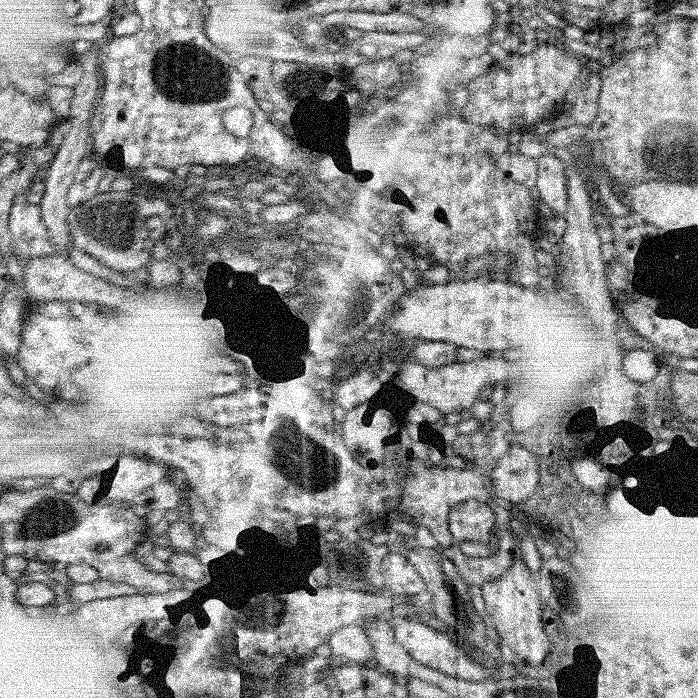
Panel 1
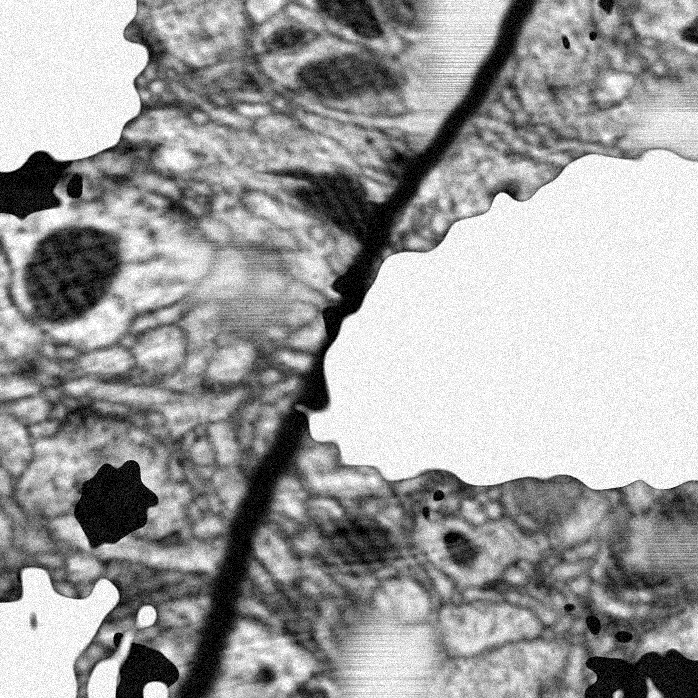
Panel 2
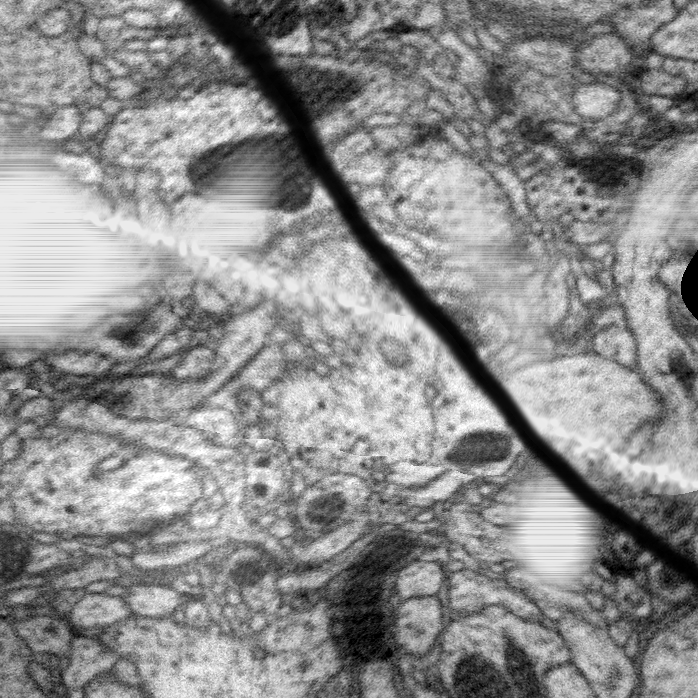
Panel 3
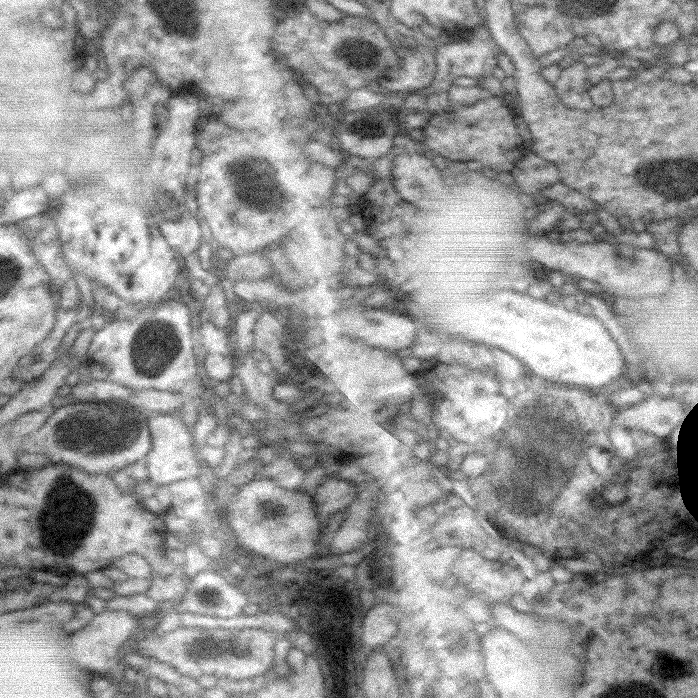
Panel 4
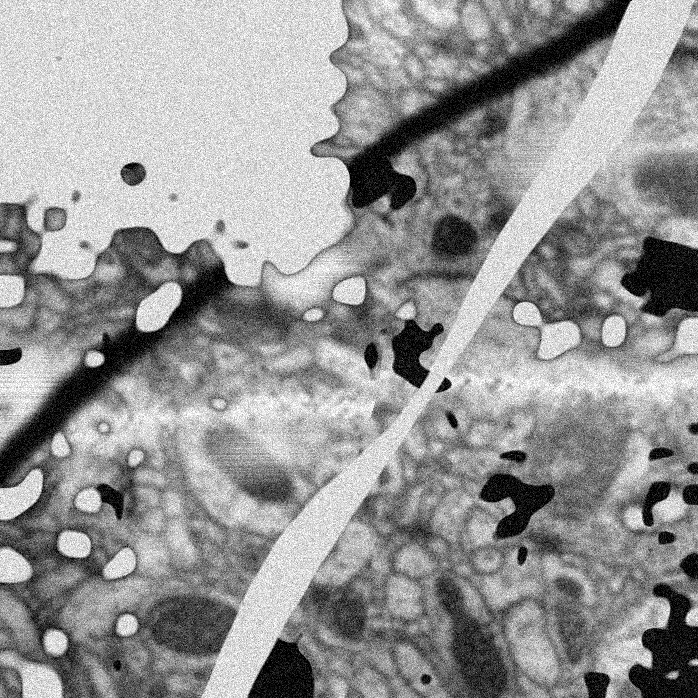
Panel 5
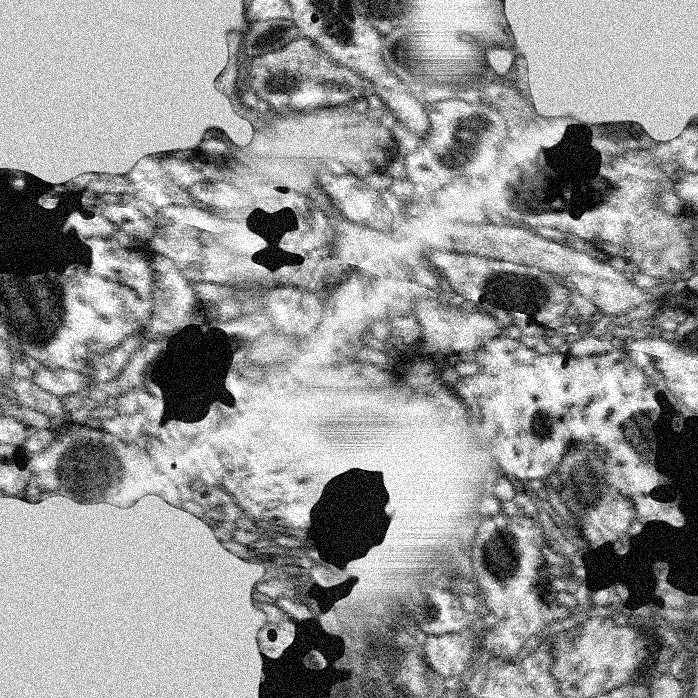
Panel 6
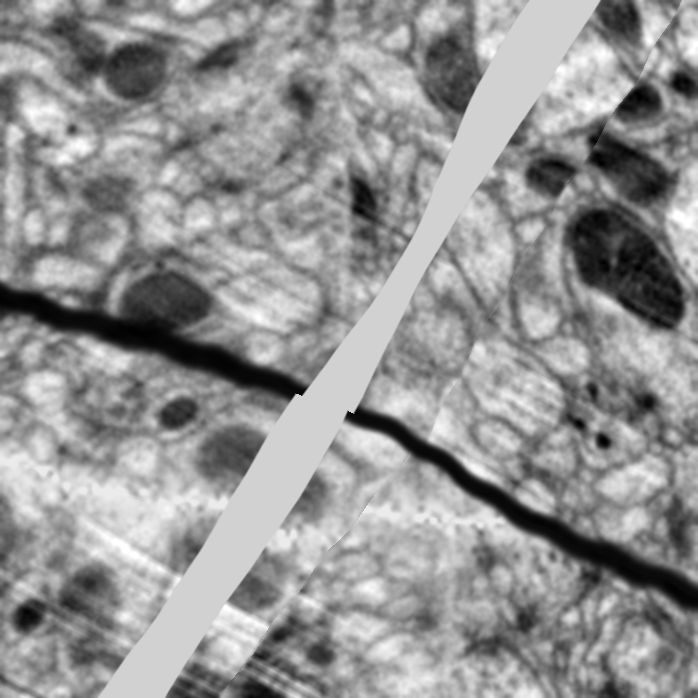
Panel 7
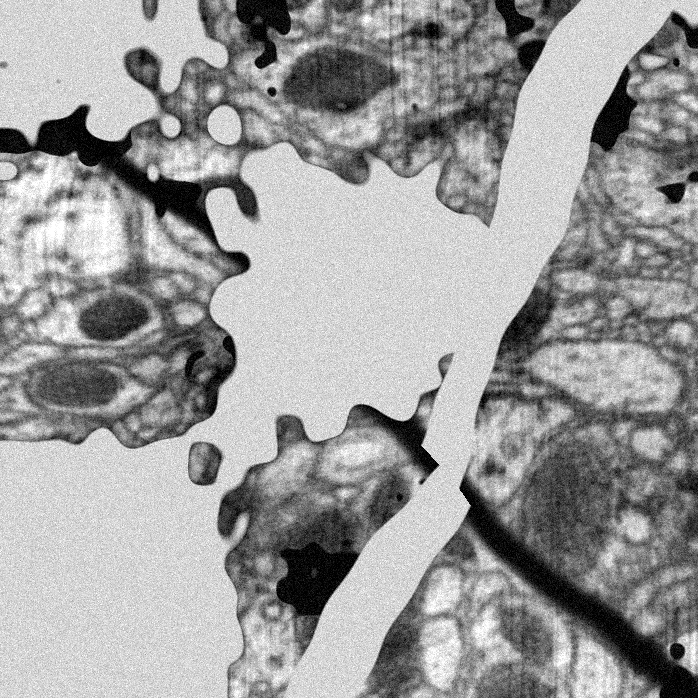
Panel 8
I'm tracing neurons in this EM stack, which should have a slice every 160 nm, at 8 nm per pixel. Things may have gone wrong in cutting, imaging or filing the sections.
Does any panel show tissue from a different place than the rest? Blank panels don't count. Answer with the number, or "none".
7

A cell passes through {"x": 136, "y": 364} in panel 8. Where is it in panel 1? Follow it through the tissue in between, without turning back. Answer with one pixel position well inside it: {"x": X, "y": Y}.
{"x": 125, "y": 477}

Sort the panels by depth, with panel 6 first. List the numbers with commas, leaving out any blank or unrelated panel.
6, 2, 3, 8, 4, 5, 1

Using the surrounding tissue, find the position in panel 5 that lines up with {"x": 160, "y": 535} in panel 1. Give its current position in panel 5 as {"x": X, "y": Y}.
{"x": 139, "y": 494}

